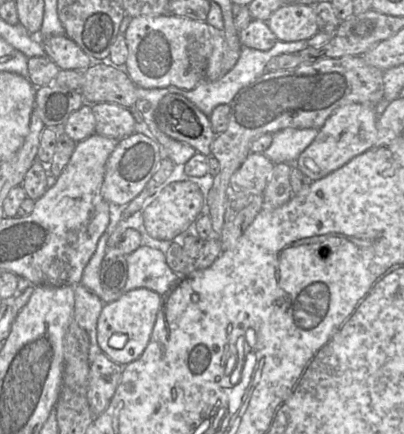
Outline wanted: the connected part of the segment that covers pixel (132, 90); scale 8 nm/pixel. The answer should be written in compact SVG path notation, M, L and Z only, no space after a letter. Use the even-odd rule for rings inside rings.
M110 61L94 63L83 72L84 84L80 92L85 103L115 103L130 108L137 100L137 86L124 71Z

